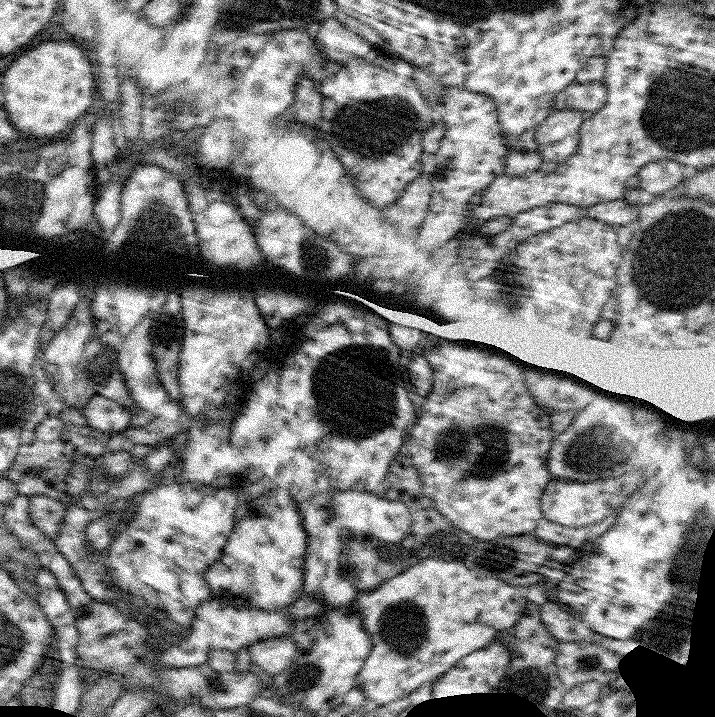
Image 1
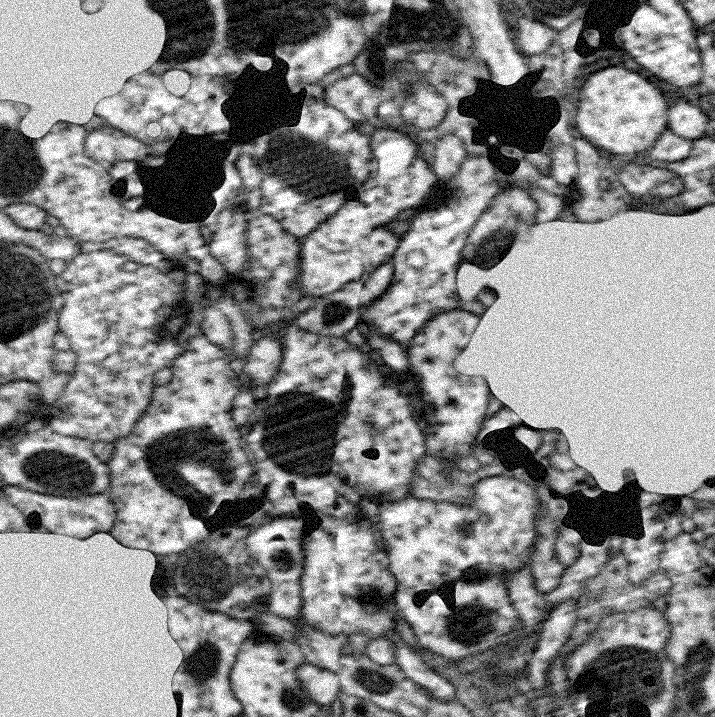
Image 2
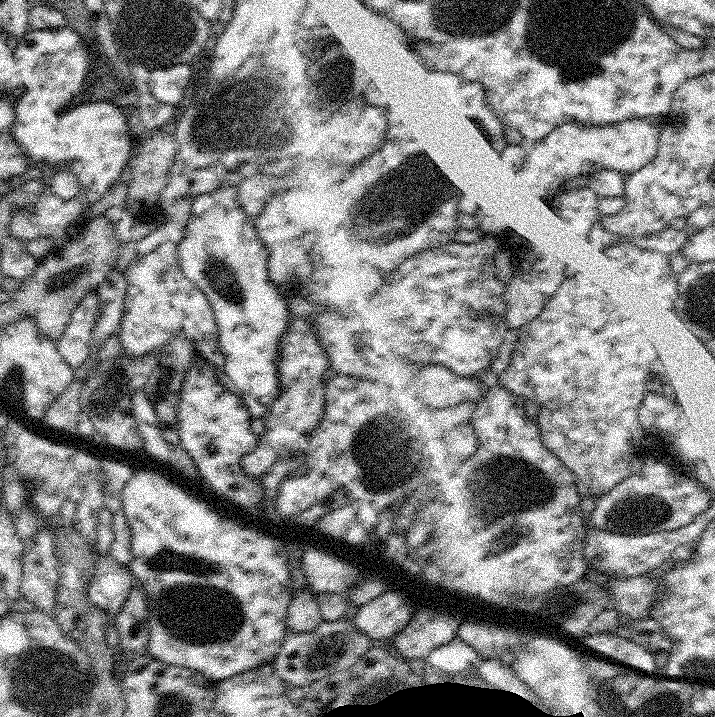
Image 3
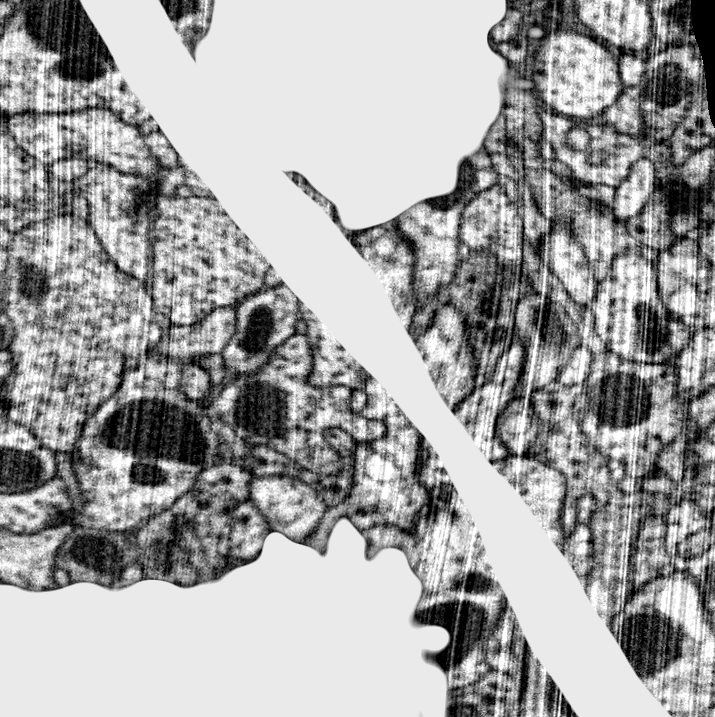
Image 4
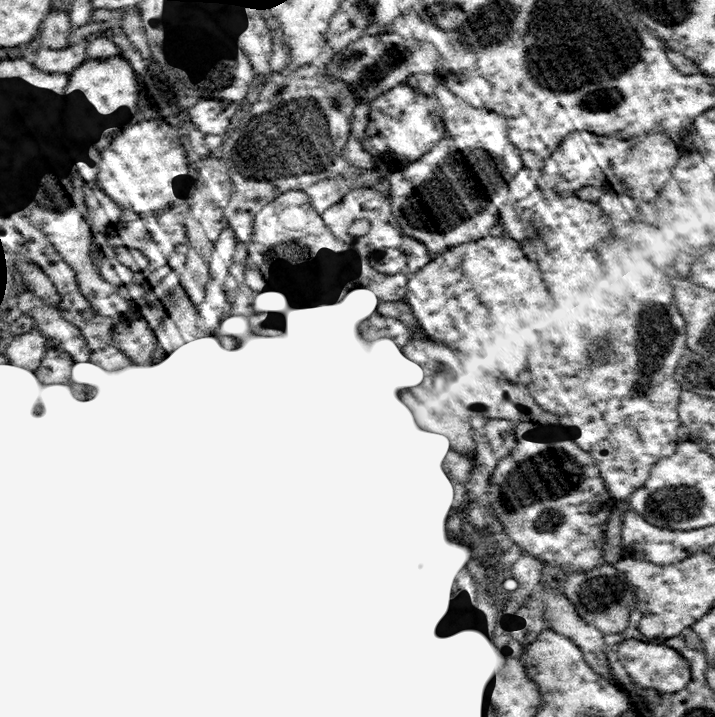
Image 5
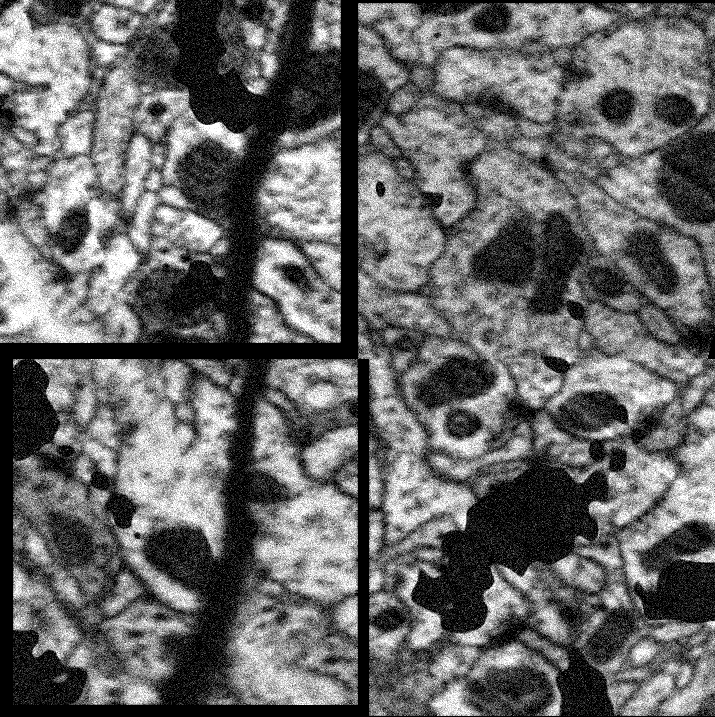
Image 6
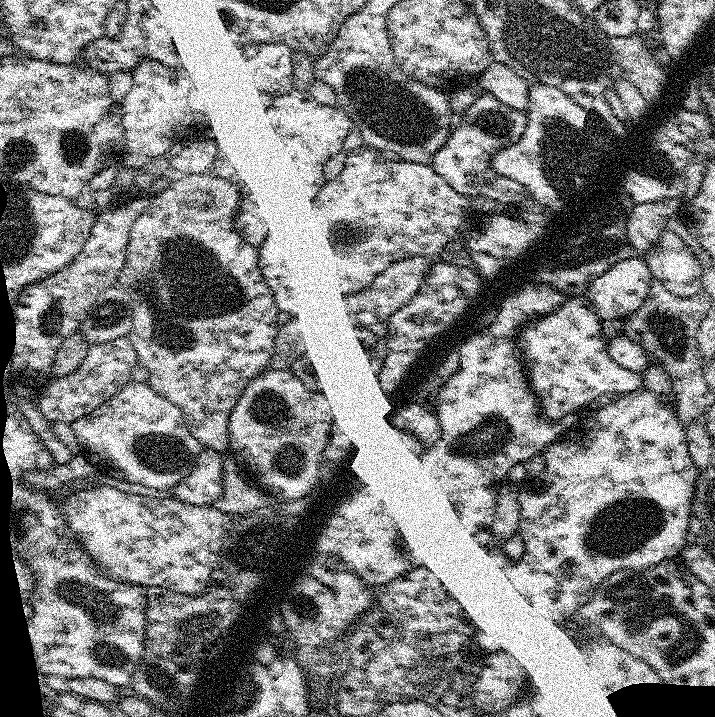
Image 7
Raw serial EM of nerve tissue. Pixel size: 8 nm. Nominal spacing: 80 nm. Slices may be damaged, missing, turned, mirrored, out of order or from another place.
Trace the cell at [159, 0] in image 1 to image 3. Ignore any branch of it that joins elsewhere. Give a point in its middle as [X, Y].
[167, 84]

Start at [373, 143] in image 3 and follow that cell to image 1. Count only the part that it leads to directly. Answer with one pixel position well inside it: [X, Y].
[337, 42]

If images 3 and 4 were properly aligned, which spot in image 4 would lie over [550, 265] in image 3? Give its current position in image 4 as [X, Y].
[109, 227]

